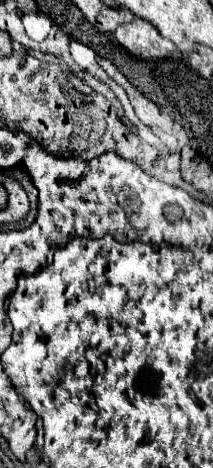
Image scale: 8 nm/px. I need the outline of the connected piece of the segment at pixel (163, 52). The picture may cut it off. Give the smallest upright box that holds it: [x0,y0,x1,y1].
[115,18,177,60]

